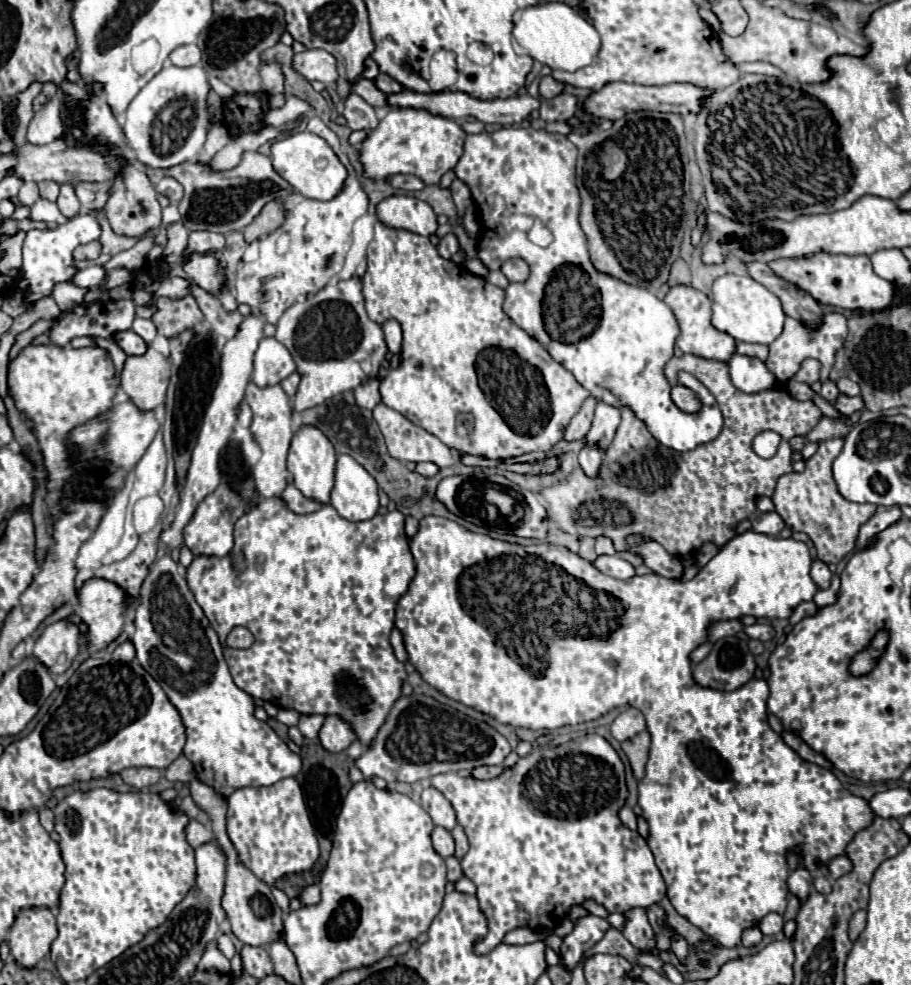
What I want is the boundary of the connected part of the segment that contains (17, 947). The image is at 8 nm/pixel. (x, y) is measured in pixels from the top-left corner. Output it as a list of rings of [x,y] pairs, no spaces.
[[[45,907],[21,911],[9,931],[9,949],[21,967],[31,969],[49,955],[55,937],[57,925],[53,911]]]

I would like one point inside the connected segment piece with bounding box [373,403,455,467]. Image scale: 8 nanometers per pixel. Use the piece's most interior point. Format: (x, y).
(406, 441)

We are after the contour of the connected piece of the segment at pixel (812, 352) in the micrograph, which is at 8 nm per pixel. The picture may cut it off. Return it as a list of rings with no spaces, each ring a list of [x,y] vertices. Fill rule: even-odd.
[[[827,313],[825,315],[825,323],[823,327],[811,331],[807,329],[803,323],[797,323],[793,319],[785,319],[785,327],[783,327],[783,333],[781,337],[777,337],[771,345],[769,345],[769,357],[765,361],[767,369],[779,379],[779,381],[787,381],[791,379],[801,363],[805,359],[817,359],[821,363],[821,381],[827,379],[827,373],[829,369],[833,367],[833,361],[835,361],[835,351],[843,345],[843,337],[847,337],[847,327],[845,327],[847,319],[845,315],[839,315],[839,313]]]

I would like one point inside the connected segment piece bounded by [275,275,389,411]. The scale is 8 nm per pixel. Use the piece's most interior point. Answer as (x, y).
(336, 346)

